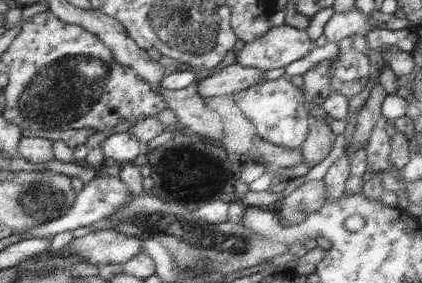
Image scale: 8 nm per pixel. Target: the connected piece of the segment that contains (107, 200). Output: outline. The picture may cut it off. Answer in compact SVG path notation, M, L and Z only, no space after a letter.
M110 176L95 177L90 180L88 184L83 185L82 191L75 196L73 206L70 207L62 217L18 234L24 235L22 236L24 240L46 238L54 237L54 235L62 233L62 231L74 231L74 229L78 229L78 227L88 227L91 226L92 223L98 223L98 221L107 219L107 217L117 213L117 211L119 211L121 207L124 207L133 196L129 187L120 178Z

